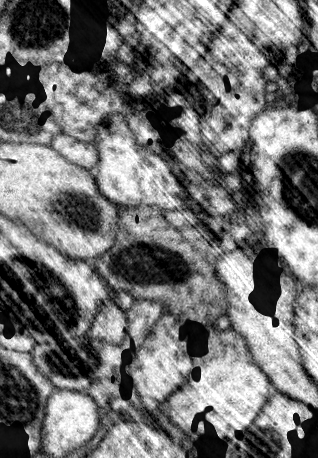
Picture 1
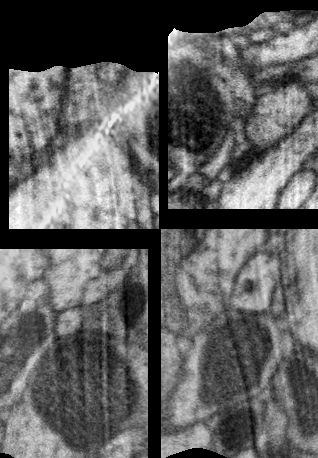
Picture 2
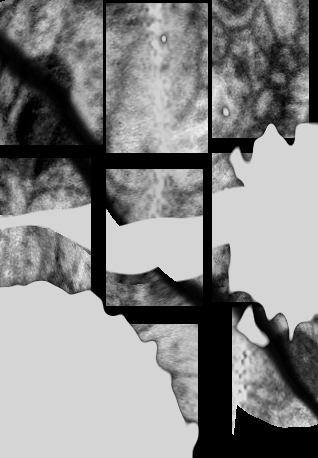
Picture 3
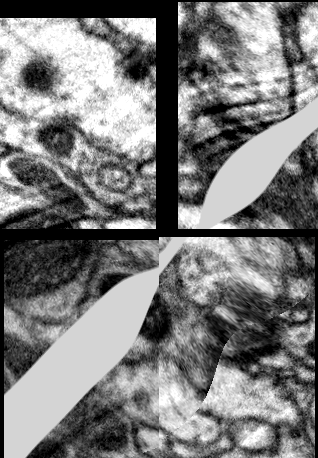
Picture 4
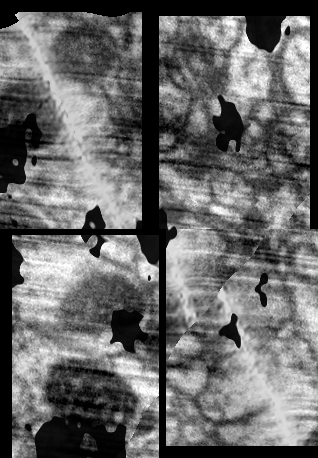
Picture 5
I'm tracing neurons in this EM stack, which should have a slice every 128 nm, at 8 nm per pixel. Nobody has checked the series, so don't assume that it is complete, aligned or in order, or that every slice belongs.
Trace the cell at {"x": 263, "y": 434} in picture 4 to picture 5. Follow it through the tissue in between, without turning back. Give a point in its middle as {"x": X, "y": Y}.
{"x": 241, "y": 388}

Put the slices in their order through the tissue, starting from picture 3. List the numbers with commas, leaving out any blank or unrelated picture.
3, 1, 5, 4, 2

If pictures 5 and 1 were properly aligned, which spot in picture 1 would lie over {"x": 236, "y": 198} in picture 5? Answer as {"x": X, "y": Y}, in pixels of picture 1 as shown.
{"x": 236, "y": 131}

